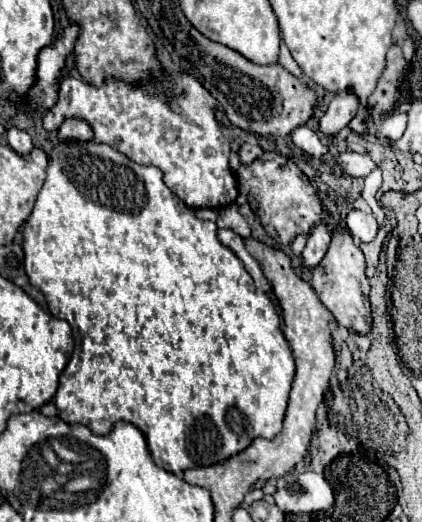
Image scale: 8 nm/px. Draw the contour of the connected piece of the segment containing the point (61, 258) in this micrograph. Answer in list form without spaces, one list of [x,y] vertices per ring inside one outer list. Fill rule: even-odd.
[[[56,142],[48,158],[48,176],[36,198],[34,210],[24,224],[22,246],[26,254],[24,268],[30,284],[44,294],[50,314],[64,318],[72,326],[72,338],[76,342],[70,362],[60,374],[54,396],[58,416],[68,424],[84,424],[98,436],[110,434],[114,424],[120,420],[130,422],[144,432],[154,462],[174,474],[180,474],[188,468],[224,462],[246,450],[254,438],[272,440],[282,430],[288,394],[294,380],[292,350],[280,330],[280,318],[274,310],[274,304],[262,290],[256,290],[238,256],[220,244],[216,238],[216,224],[210,220],[198,220],[194,210],[184,206],[184,202],[180,202],[180,198],[176,198],[176,194],[164,184],[162,172],[158,168],[140,166],[110,146],[96,142]]]

